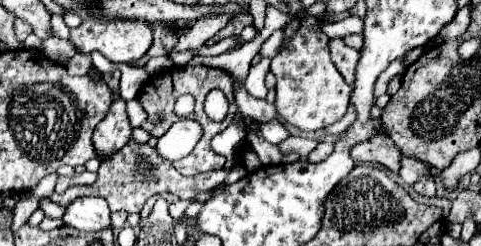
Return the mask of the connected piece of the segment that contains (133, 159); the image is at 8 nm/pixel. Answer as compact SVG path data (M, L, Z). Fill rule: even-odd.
M127 143L125 149L121 149L121 153L115 153L109 161L101 161L99 167L99 179L91 185L91 187L73 187L67 189L65 193L51 193L49 199L57 205L67 207L69 203L73 203L73 199L77 197L103 197L109 203L111 211L127 211L127 213L139 213L141 207L145 205L145 201L153 195L161 195L161 193L173 193L179 199L191 199L193 195L201 193L201 191L209 191L211 187L223 183L223 179L227 177L227 169L211 170L209 173L197 175L197 177L183 177L179 175L171 161L161 159L157 155L155 149L151 149L147 143L139 145L139 143Z

